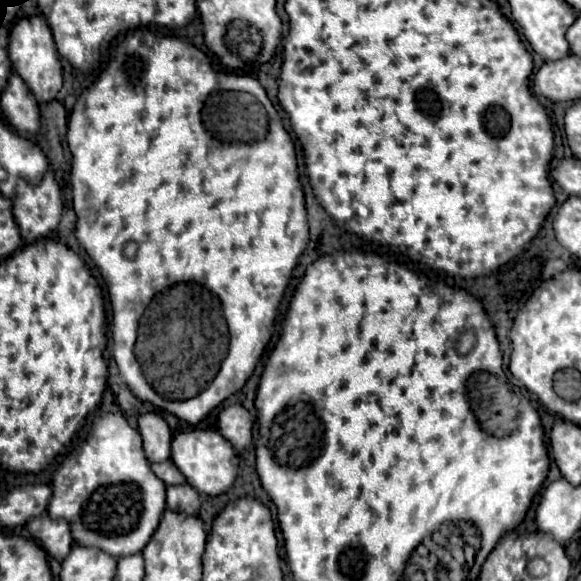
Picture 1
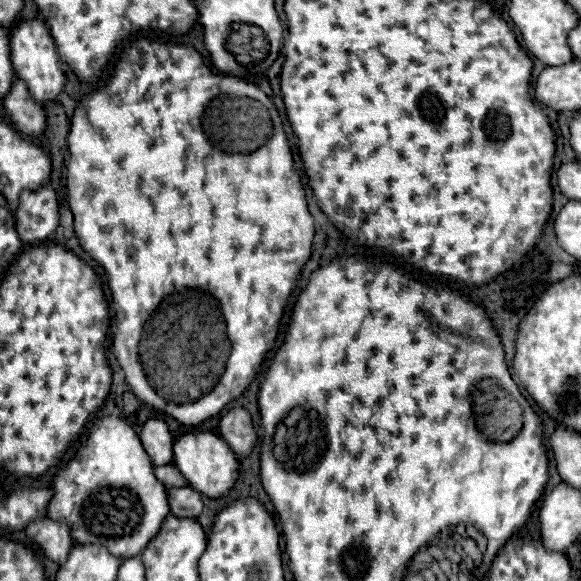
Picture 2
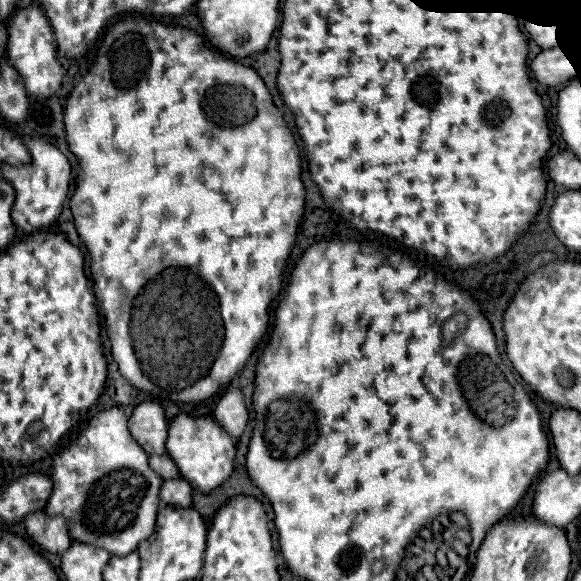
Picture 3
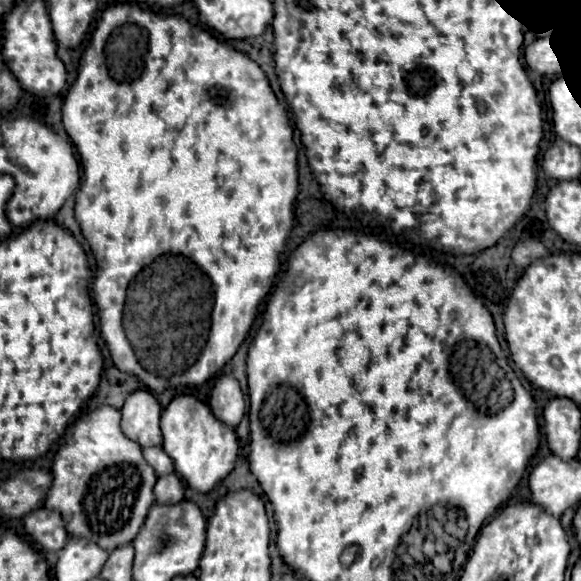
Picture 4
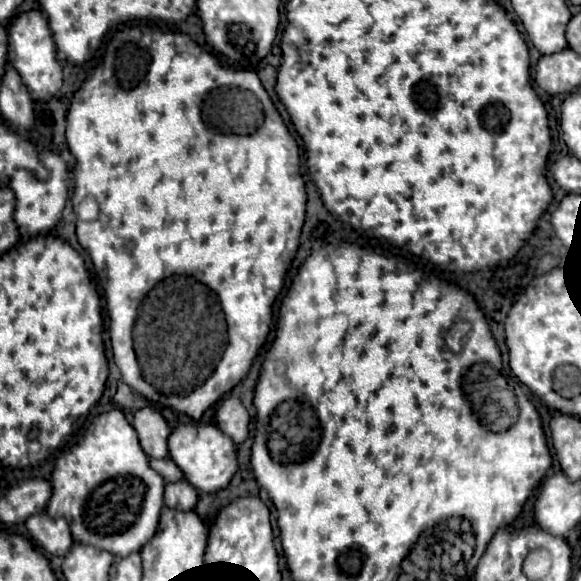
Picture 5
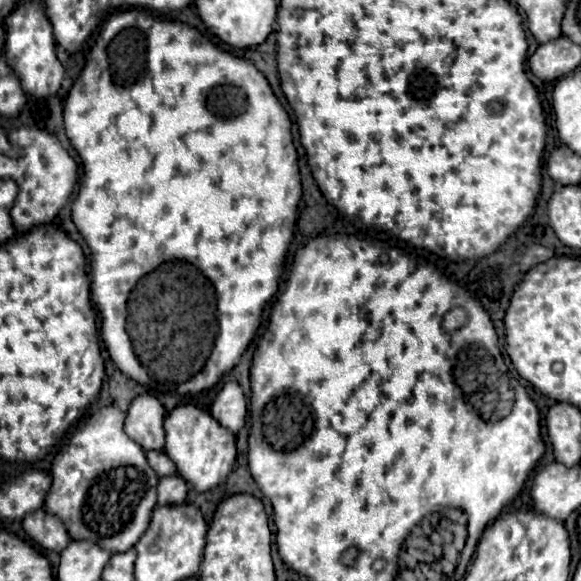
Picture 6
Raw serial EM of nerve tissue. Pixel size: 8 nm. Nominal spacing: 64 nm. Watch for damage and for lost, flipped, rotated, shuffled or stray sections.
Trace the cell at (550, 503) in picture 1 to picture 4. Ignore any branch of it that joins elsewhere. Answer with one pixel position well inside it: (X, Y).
(556, 485)

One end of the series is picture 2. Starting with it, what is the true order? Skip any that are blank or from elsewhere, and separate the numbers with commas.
2, 1, 5, 3, 6, 4

